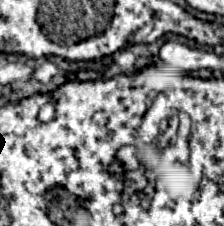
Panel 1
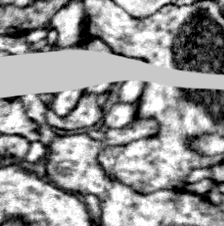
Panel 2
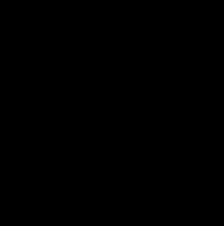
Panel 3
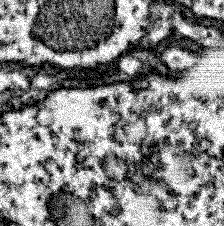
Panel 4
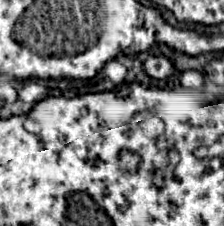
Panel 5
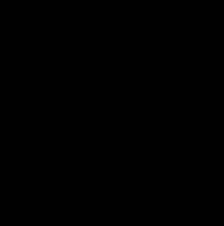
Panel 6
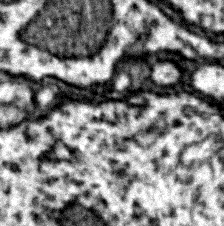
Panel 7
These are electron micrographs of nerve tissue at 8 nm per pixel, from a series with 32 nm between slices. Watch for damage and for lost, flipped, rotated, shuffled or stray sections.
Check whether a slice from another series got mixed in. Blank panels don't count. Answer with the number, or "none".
2

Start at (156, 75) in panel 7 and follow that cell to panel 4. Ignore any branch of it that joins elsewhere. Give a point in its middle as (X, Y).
(178, 59)

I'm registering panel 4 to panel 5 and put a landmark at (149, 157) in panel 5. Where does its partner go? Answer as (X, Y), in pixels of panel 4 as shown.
(133, 163)

